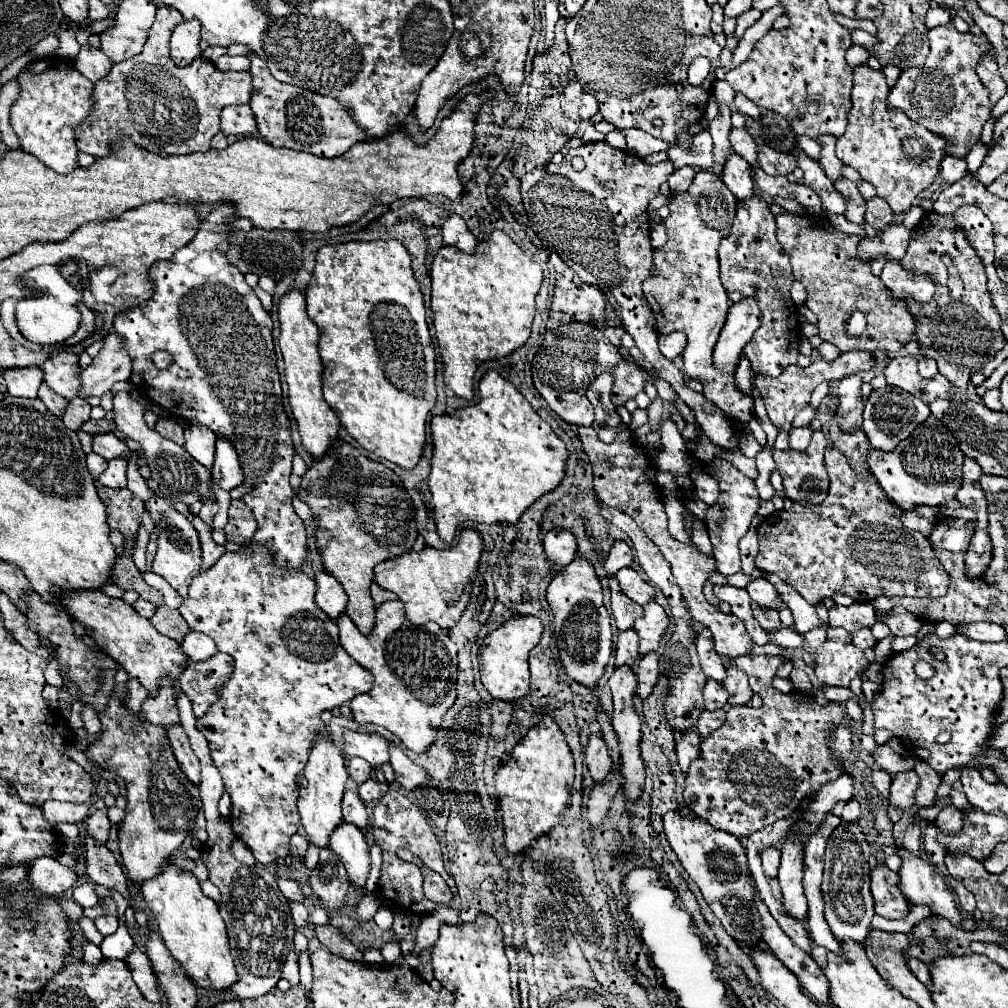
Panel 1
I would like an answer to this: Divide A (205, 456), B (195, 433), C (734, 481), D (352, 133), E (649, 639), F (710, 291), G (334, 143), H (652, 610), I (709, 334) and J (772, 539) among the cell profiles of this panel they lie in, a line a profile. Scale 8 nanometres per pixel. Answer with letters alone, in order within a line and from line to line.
A B
C
D G
E H
F I
J

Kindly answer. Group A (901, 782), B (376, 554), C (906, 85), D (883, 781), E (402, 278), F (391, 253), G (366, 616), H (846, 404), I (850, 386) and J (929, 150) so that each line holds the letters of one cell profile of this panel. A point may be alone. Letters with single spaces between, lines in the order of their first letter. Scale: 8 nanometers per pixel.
A
B G
C
D
E F
H I
J

